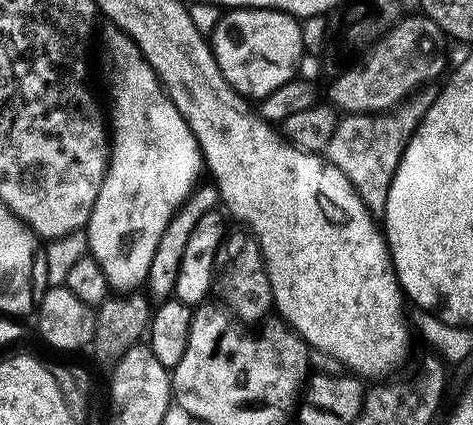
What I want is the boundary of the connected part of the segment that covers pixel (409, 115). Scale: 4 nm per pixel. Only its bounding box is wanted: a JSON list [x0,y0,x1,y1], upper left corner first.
[324,87,434,215]

